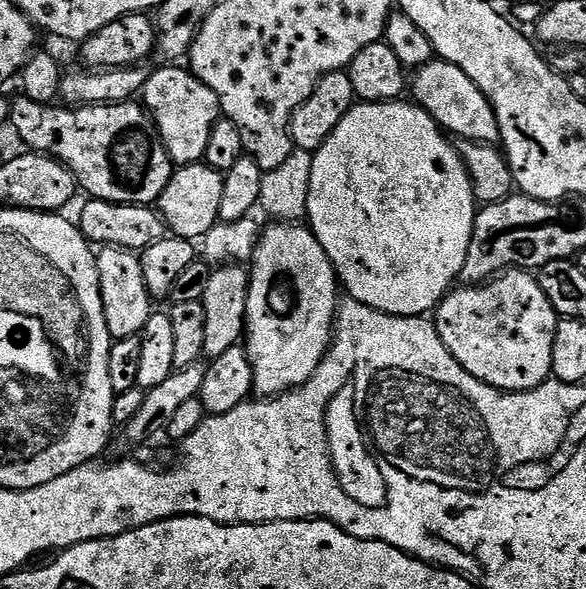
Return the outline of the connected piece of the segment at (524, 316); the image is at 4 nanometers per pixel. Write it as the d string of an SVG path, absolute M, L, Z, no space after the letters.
M513 267L484 283L469 283L464 287L466 289L457 287L446 293L445 298L442 299L441 304L435 310L435 324L439 335L443 339L445 346L451 351L451 355L455 355L455 359L459 359L462 367L471 375L475 375L475 379L486 381L491 387L507 393L526 393L529 389L538 389L545 381L550 380L553 372L553 344L555 343L555 331L557 330L559 318L551 299L547 299L540 280L532 272L526 271L524 268Z

